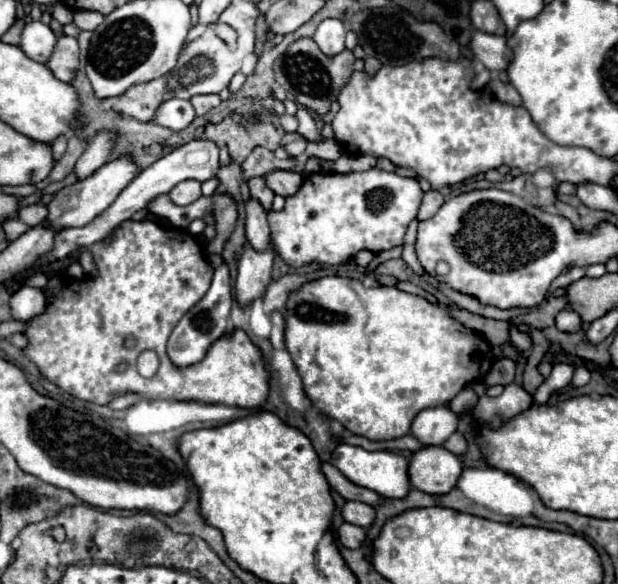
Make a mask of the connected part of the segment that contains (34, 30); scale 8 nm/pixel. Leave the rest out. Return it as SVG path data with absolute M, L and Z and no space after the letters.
M29 21L23 27L19 47L23 49L23 53L29 59L33 59L37 63L45 63L55 47L55 39L57 39L57 35L51 31L49 25L45 25L41 21Z

